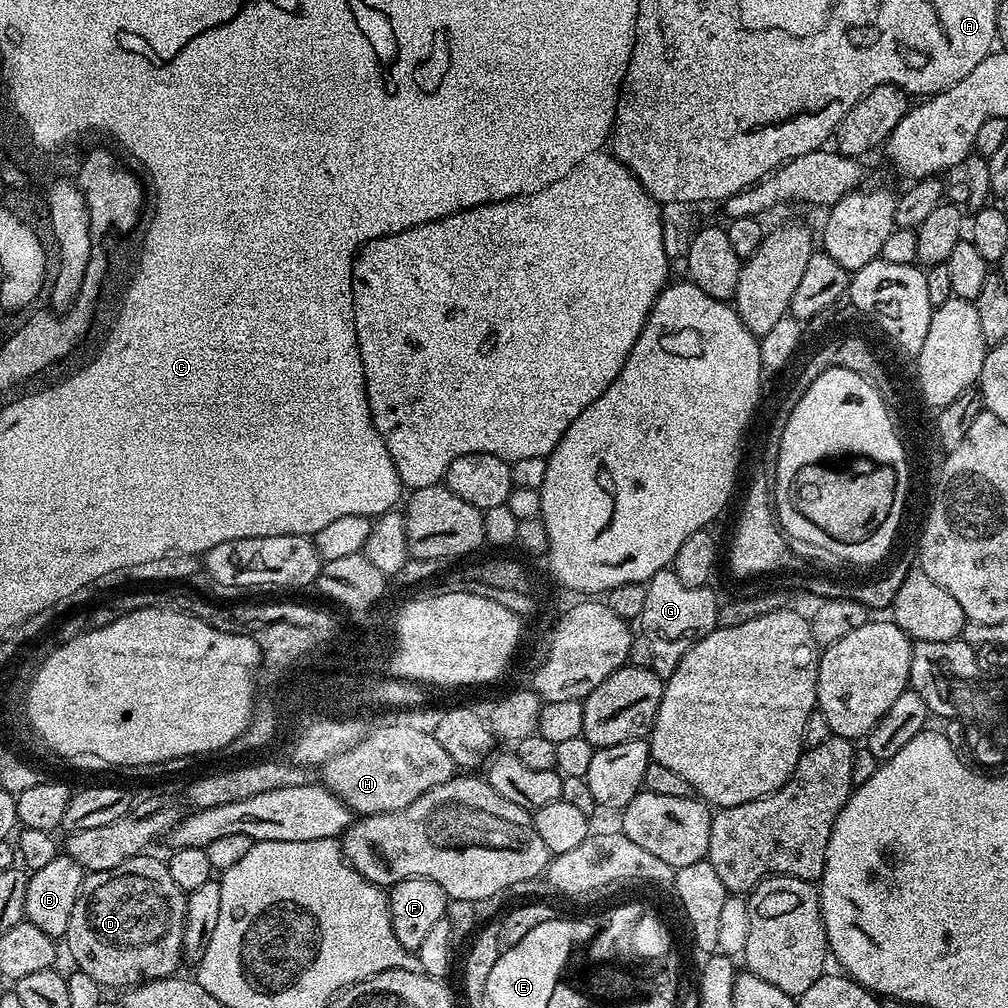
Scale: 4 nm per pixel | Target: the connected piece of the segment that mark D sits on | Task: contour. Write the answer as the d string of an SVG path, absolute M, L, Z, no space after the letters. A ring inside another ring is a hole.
M148 855L130 858L122 862L122 866L114 866L114 870L87 873L78 890L78 902L74 902L74 911L70 913L66 941L68 952L76 963L73 965L90 974L90 978L105 989L127 990L151 980L164 980L167 976L177 975L176 967L182 964L186 894L175 884L174 878L170 878L167 863Z

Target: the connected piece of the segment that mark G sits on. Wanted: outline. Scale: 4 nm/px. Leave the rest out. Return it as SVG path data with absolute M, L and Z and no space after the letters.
M671 567L658 570L658 574L651 576L646 583L646 610L642 610L638 624L644 627L642 636L650 642L653 655L651 669L666 681L686 653L718 627L720 604L711 587L686 586Z

